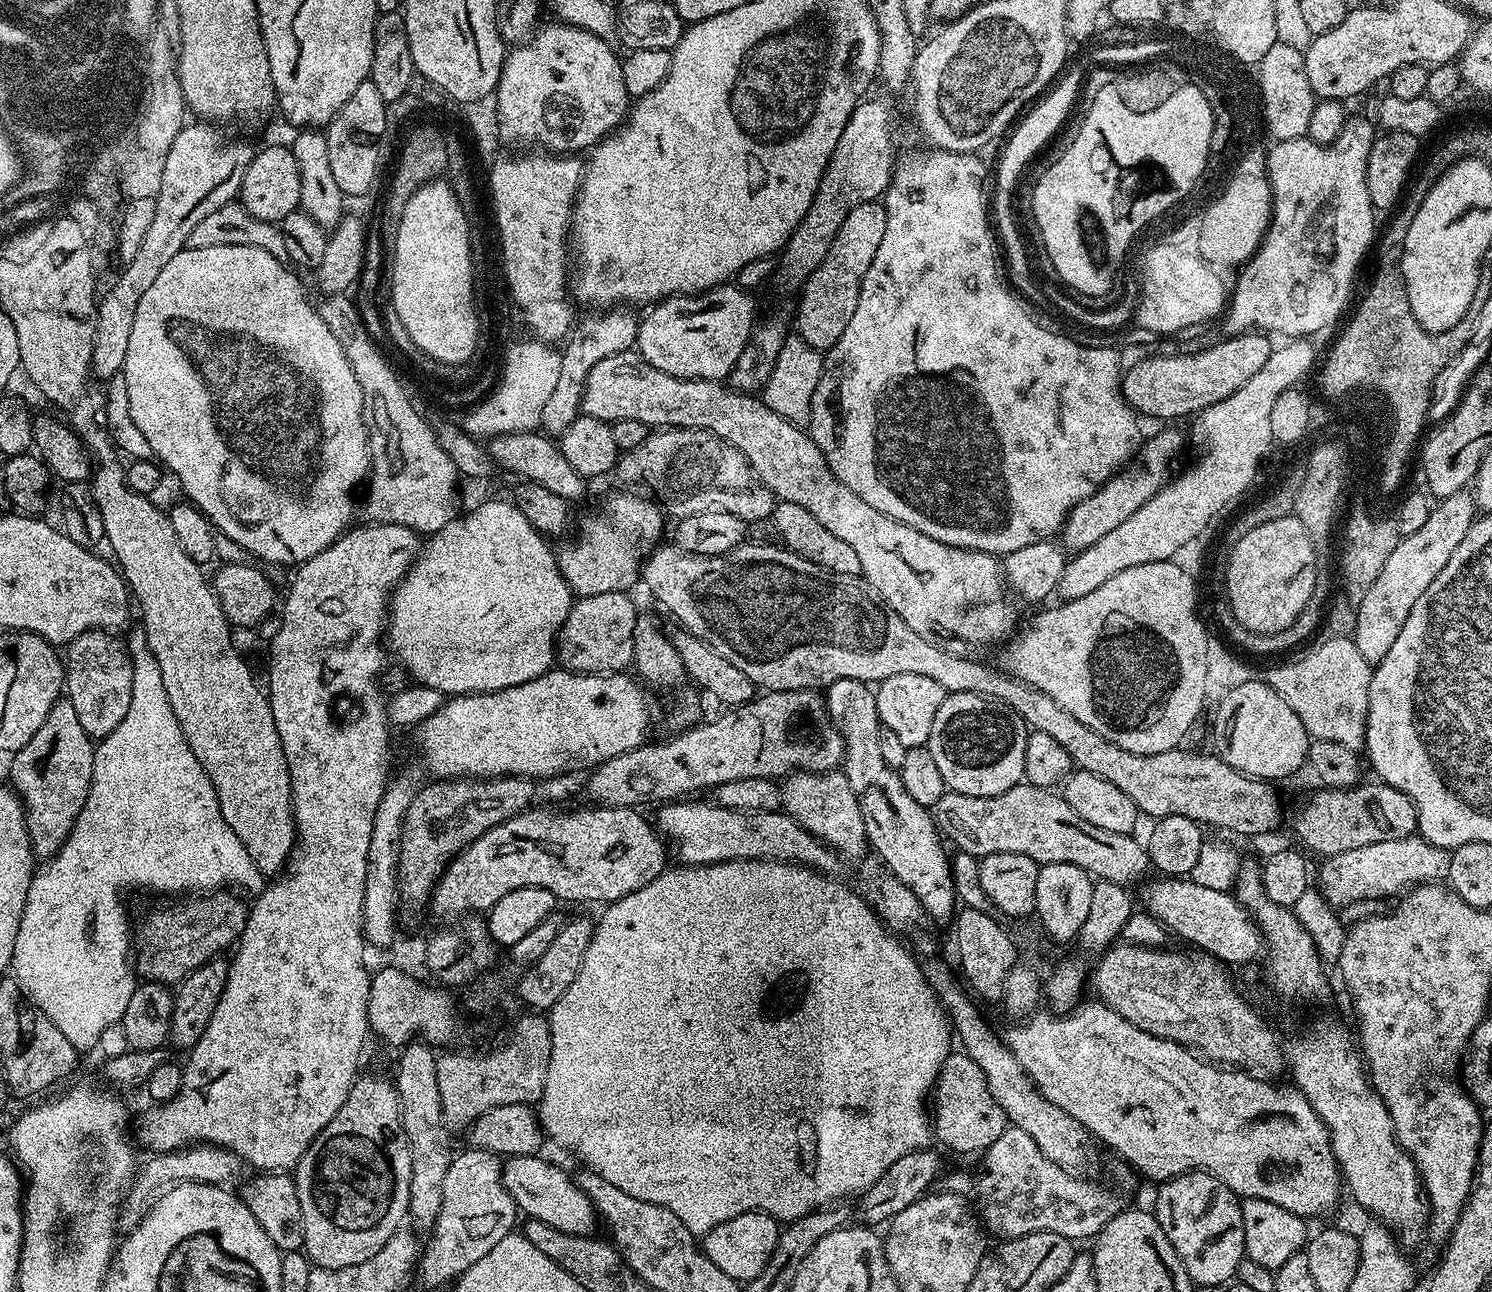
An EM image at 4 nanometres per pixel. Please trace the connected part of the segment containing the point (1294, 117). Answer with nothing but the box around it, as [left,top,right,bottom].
[1258,42,1318,142]

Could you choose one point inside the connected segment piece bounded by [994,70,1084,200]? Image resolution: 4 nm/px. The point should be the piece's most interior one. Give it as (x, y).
(1043, 121)

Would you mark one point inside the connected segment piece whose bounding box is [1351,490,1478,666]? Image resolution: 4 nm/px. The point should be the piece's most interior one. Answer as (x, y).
(1418, 559)

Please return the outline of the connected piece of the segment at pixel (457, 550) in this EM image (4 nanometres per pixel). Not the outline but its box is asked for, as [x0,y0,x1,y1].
[386,500,574,697]

